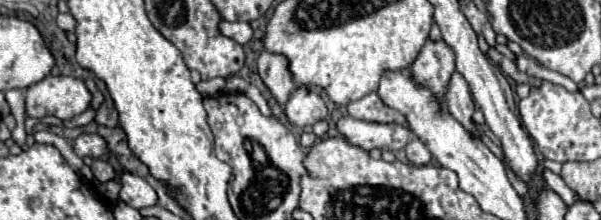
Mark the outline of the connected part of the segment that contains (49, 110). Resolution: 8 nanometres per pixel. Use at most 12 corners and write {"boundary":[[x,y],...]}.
{"boundary":[[48,75],[26,89],[26,115],[68,121],[90,109],[76,77]]}

